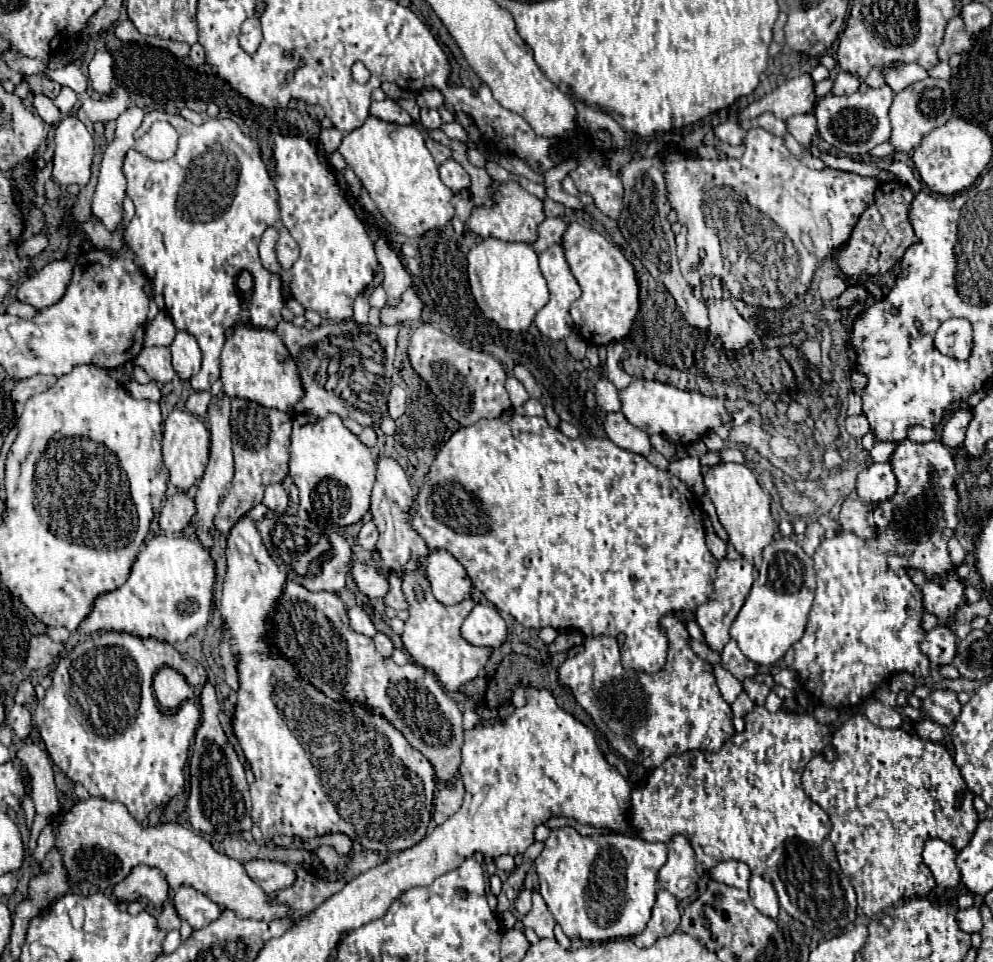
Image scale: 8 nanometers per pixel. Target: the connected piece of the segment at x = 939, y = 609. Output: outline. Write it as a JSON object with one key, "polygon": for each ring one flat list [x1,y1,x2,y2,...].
{"polygon":[[910,570,910,576,912,576,914,584,924,594,924,608,928,612,936,614,948,626,954,620,956,610,964,606,962,590,966,588,966,584,962,584,958,580,958,574,954,570,948,572,948,576,944,578,944,582,940,582,940,580,926,582,924,574,920,570]]}

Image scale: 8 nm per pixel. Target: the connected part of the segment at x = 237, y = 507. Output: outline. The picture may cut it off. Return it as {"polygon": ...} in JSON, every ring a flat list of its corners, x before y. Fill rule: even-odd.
{"polygon":[[232,398,232,444,234,444,234,480,228,496,220,504,220,514,214,520,214,528,228,534,230,528,264,498,264,488,272,482,284,482,288,476,290,460,290,428,292,418,280,410,260,406,250,400]]}

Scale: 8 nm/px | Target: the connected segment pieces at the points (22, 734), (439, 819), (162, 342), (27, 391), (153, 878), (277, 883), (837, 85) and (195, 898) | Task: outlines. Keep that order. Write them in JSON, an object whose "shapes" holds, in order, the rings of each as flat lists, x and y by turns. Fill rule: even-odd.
{"shapes":[[[14,704,8,714,6,714,6,726,10,726,14,730,14,734,18,736,18,740,26,740,30,730,32,730,32,716,30,710,26,706]],[[456,774,456,786,454,788,440,786,436,790,436,798,434,798,434,822,436,824,446,822,460,808,462,794,464,794,464,786,460,780,460,774]],[[160,310,156,320,152,324,146,326,146,334,144,334,144,346,170,346,174,336,176,336,176,326,170,320,170,316]],[[32,376,32,378,20,380,20,382,12,388,10,396,12,396,14,402,26,402,30,396,34,396,34,394,38,394,38,392,44,392,44,390,48,390,50,386,54,386,54,382,56,382,54,376]],[[136,866,128,878,114,886,114,896,120,902,134,902,138,898,150,898,152,904,162,906,168,900,168,882,158,868]],[[250,860,244,864,248,876,258,882,264,892,274,894,280,892,282,888,288,888,296,880,296,872,288,864,280,862,270,862,270,860]],[[840,72,834,80,834,88,832,92,836,96,851,95,858,91,860,86,860,79,847,72]],[[190,886,178,888,172,902,180,920,188,922,194,930,208,926,222,914,222,908,218,904,214,904,210,898]]]}

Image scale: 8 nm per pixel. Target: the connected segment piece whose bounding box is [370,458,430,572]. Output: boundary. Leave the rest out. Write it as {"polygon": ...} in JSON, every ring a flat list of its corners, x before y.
{"polygon":[[380,458,372,500,370,500,370,514,380,532,376,550,380,554,382,564,388,568,388,572,398,572,398,568,402,568,408,562,408,556,426,556,426,552,430,552,426,542,414,530,410,530,406,522,408,518,406,512,410,510,412,502,414,502,414,492,410,488,408,476,404,474,402,466,392,458]]}

